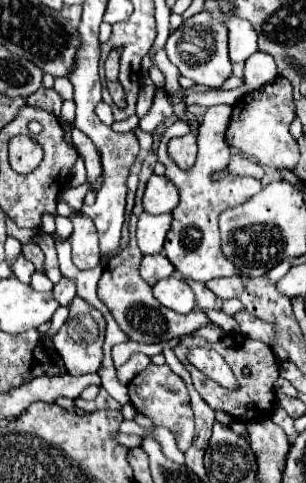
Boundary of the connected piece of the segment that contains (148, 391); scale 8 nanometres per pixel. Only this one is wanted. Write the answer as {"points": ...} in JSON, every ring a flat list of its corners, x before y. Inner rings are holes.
{"points":[[149,364,143,372,139,372,129,382,129,398,131,398,131,404,135,406,135,410,147,414,155,426,163,426,173,432,173,436,177,440,177,448,181,452,189,450,195,430,193,430,193,410,189,404,187,386,179,376,175,376,171,372,171,368,167,364,163,364,163,366]]}

